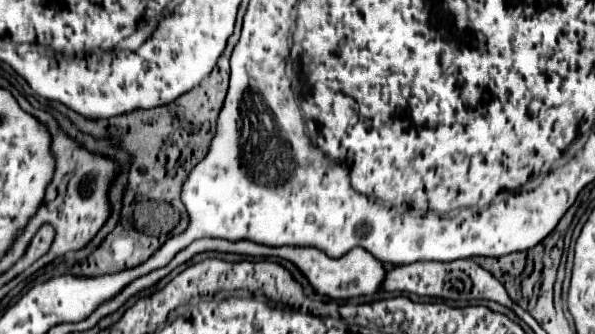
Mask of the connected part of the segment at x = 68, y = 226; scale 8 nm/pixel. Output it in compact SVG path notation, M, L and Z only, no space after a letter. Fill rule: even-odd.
M49 115L49 133L51 133L51 153L55 159L55 175L45 189L43 205L51 213L49 225L53 225L55 229L55 239L49 251L43 257L39 257L25 275L35 273L37 269L41 269L43 265L51 263L55 257L67 251L77 251L85 247L85 243L101 229L101 225L109 215L109 201L107 201L109 179L113 179L117 171L115 163L81 149L73 139L59 133L57 123L51 115Z

